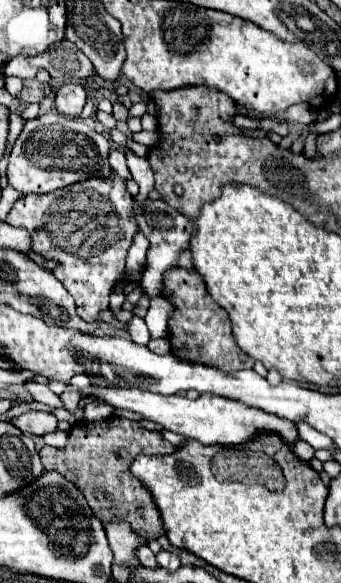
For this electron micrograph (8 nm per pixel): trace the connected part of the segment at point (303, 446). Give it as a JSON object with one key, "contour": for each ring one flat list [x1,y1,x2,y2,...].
{"contour":[[299,441,297,445,295,445,295,449,293,449,293,453,297,455,297,459,301,459,301,461,311,461,313,459,313,453,315,453,315,449,309,445,309,443,305,443,305,441]]}

